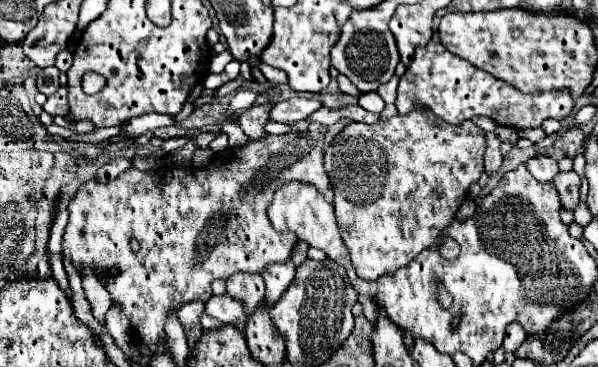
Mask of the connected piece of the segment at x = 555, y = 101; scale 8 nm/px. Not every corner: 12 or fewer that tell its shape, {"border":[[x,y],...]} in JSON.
{"border":[[438,32],[398,84],[396,108],[448,124],[488,116],[538,128],[568,92],[522,94],[448,52]]}

